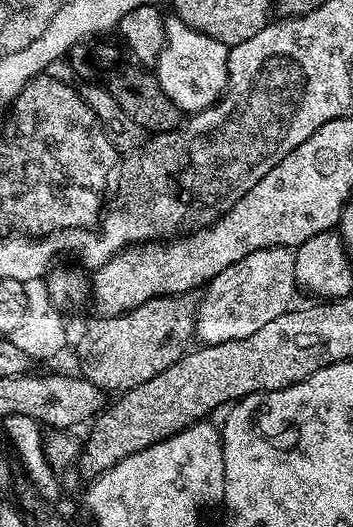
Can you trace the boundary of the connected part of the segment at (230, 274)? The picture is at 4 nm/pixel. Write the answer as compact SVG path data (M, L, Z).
M276 246L270 250L251 252L251 256L243 256L243 260L219 272L219 276L204 287L205 299L202 297L197 303L196 337L205 344L243 340L243 336L259 332L263 324L290 309L292 302L289 301L297 286L293 256L292 249Z

